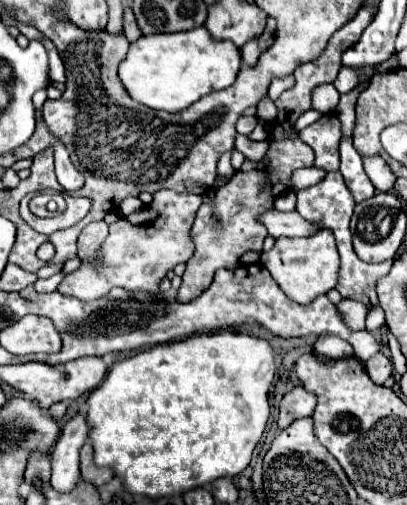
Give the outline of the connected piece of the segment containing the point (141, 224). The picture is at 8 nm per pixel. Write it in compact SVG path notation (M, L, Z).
M171 189L157 191L151 205L109 225L109 237L101 249L101 263L97 267L81 263L75 273L61 281L57 291L81 301L97 301L97 297L105 297L105 293L113 287L159 293L159 283L167 277L167 273L177 263L193 257L193 241L189 231L201 203L203 199L199 195L181 195Z

